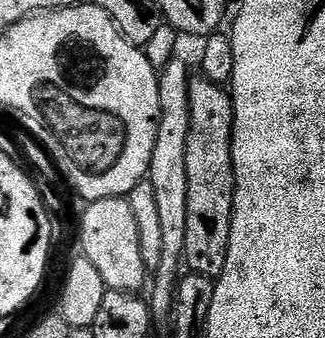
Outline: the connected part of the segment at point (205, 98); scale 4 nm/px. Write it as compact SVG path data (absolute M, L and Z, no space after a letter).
M205 79L190 82L188 163L188 235L184 265L189 272L216 279L224 271L234 210L234 164L230 136L234 130L234 102L221 85Z

